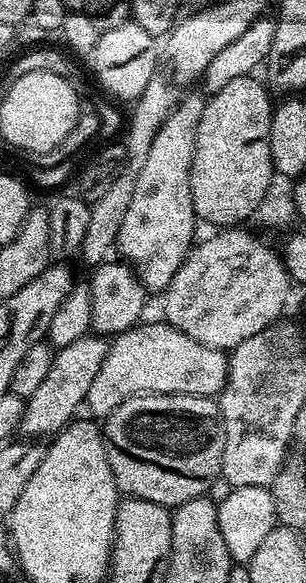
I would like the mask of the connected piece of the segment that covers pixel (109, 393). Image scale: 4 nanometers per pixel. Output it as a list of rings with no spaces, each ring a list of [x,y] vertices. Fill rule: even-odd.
[[[164,320],[157,321],[133,326],[107,345],[104,364],[100,364],[84,403],[95,419],[105,420],[120,403],[140,394],[221,395],[230,374],[227,355],[200,344],[200,340],[192,340],[192,336],[184,336],[184,332]]]

